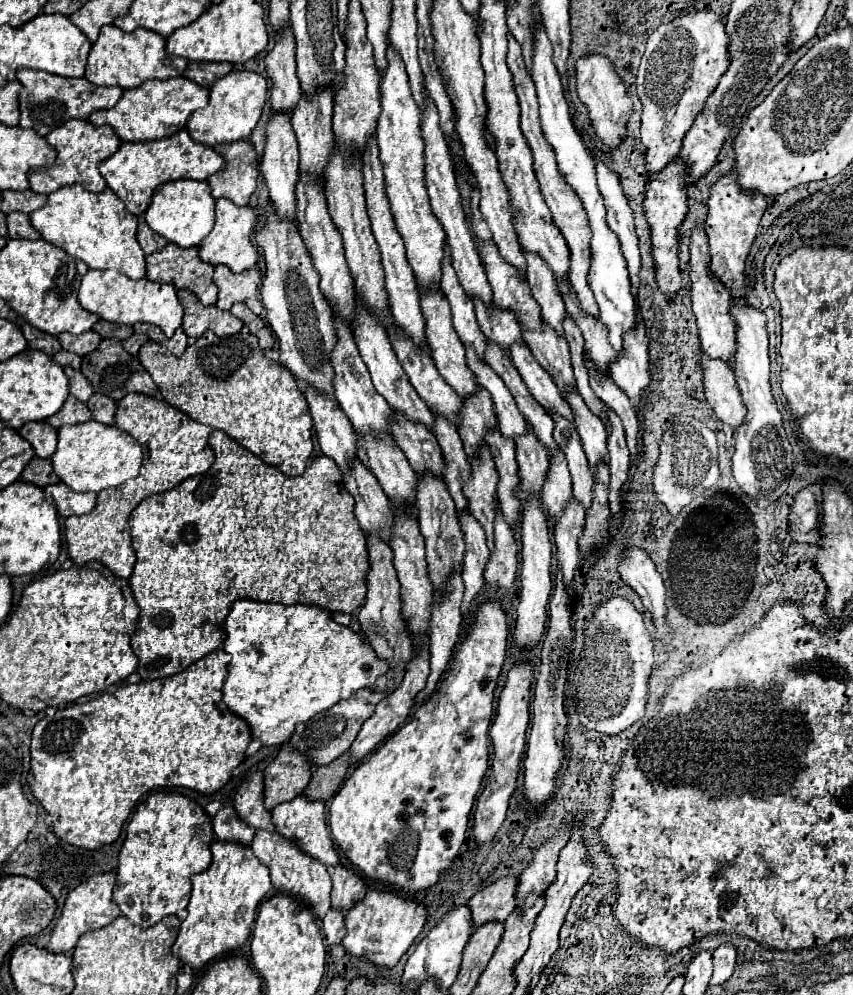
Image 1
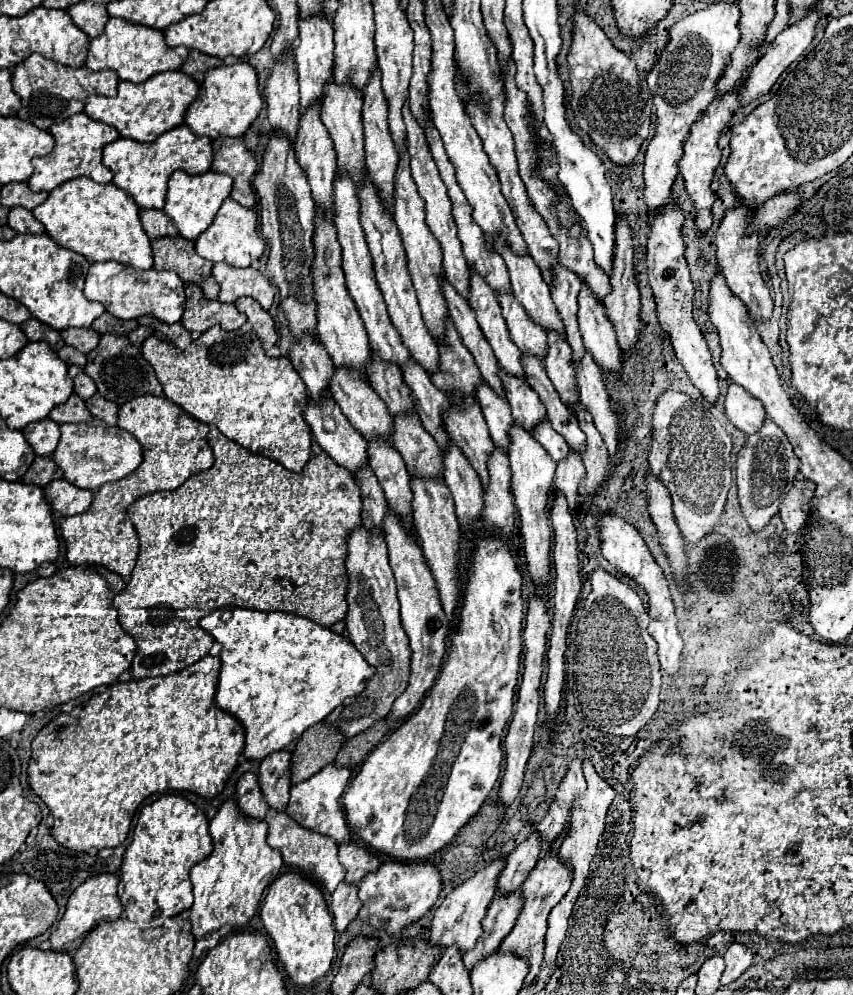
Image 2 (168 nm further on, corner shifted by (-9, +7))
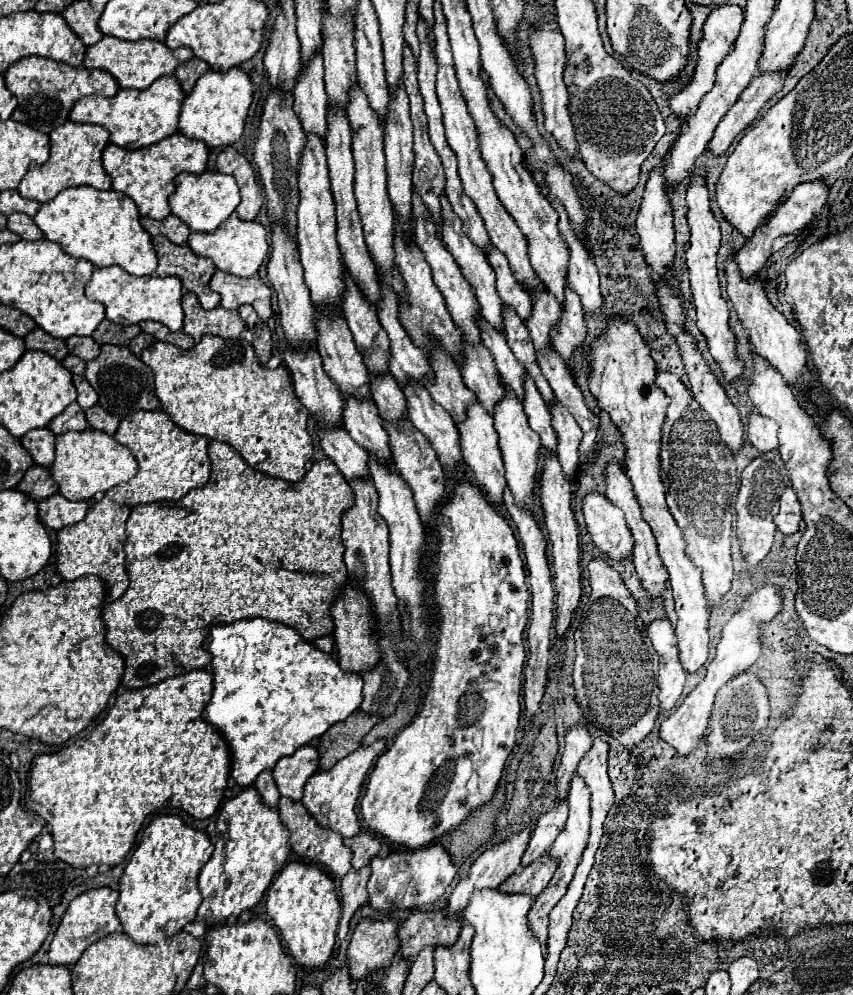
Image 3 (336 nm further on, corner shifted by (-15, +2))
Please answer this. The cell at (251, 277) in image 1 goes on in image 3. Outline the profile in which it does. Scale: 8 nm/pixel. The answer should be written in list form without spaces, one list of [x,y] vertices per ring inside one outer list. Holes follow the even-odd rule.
[[[216,271],[214,277],[210,279],[210,289],[220,293],[220,307],[224,309],[252,305],[262,321],[266,321],[272,315],[272,307],[270,307],[272,291],[260,281],[258,275],[240,279],[236,275]]]

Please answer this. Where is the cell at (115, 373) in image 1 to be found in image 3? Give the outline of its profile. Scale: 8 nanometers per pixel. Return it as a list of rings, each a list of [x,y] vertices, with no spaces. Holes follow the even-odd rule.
[[[102,345],[100,355],[94,361],[88,361],[86,375],[88,383],[98,393],[98,405],[116,417],[126,417],[134,411],[156,411],[160,409],[160,401],[154,395],[154,373],[148,365],[144,365],[128,347],[118,345]]]

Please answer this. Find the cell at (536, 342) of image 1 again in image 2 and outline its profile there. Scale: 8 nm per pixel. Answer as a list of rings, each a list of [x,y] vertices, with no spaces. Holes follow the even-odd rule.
[[[496,240],[496,246],[510,270],[512,292],[524,306],[528,318],[542,326],[546,332],[556,332],[558,336],[566,338],[562,318],[558,316],[558,310],[550,296],[550,288],[542,280],[542,272],[538,272],[534,260],[530,260],[530,256],[512,254],[508,244],[504,244],[502,240]]]

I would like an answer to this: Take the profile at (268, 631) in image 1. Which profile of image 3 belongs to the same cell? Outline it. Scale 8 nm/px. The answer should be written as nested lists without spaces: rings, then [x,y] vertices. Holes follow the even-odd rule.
[[[236,621],[232,625],[216,625],[206,645],[212,655],[214,691],[204,709],[204,721],[210,723],[228,743],[232,769],[230,777],[240,787],[248,787],[264,769],[274,769],[278,759],[292,755],[298,747],[322,737],[334,723],[344,721],[362,703],[362,677],[344,673],[336,659],[320,653],[312,643],[304,641],[294,629],[280,623],[264,621]]]

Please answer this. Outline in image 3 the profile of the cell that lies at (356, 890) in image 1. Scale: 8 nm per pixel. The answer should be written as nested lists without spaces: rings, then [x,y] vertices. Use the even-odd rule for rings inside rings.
[[[360,831],[356,837],[348,837],[344,841],[350,841],[350,847],[354,851],[354,859],[352,859],[352,867],[362,869],[370,863],[370,859],[374,855],[378,855],[380,847],[382,847],[382,837],[368,833],[368,831]]]

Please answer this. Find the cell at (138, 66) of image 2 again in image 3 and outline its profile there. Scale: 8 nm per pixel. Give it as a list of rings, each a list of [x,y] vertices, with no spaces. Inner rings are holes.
[[[106,35],[98,43],[86,47],[84,55],[84,67],[88,69],[102,69],[114,75],[118,85],[122,89],[148,89],[150,81],[174,73],[174,69],[188,61],[192,57],[192,51],[182,47],[182,49],[168,49],[162,41],[152,41],[152,39],[140,39],[140,41],[124,41]]]

